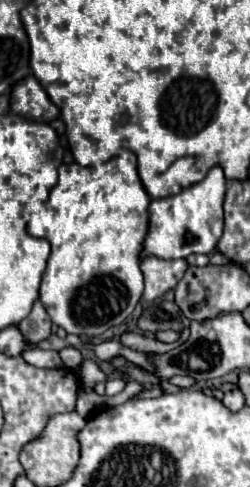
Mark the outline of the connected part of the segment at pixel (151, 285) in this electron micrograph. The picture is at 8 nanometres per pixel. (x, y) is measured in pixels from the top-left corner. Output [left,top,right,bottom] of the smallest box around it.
[140,258,186,302]

